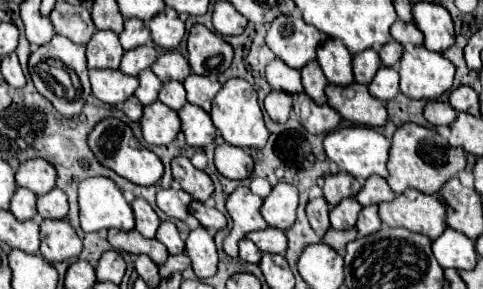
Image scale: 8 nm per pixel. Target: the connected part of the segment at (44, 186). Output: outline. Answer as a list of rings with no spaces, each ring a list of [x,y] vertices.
[[[28,159],[16,171],[16,185],[34,191],[36,195],[48,193],[56,183],[56,169],[46,159]]]

